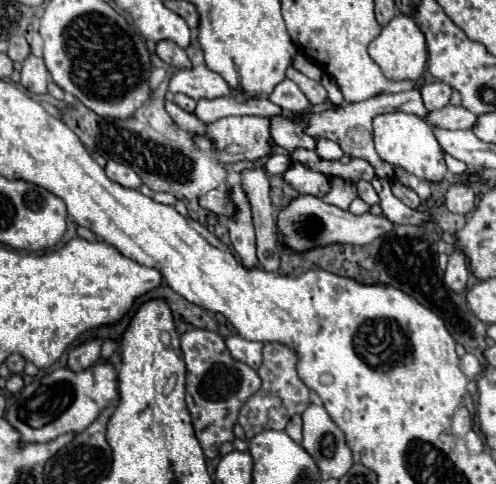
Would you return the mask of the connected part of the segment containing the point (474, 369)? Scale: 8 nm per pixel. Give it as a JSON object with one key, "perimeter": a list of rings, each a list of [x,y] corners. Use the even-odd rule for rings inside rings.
{"perimeter":[[[466,353],[462,359],[460,359],[460,369],[462,369],[462,373],[466,375],[466,377],[476,377],[478,373],[480,373],[480,361],[478,361],[478,357],[474,357],[472,353]]]}

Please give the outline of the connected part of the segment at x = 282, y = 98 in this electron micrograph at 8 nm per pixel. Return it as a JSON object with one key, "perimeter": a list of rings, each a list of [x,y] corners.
{"perimeter":[[[290,79],[280,81],[276,85],[276,89],[268,95],[268,99],[274,105],[278,105],[284,111],[290,111],[290,113],[300,113],[300,111],[304,111],[310,105],[306,95],[300,91],[300,87],[294,81],[290,81]]]}

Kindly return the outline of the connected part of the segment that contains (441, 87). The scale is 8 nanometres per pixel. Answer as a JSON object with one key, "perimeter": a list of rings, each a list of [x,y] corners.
{"perimeter":[[[434,81],[430,85],[424,85],[420,89],[422,93],[422,99],[424,99],[424,105],[428,111],[438,111],[442,107],[448,105],[450,101],[450,95],[452,95],[452,87],[442,83],[442,81]]]}

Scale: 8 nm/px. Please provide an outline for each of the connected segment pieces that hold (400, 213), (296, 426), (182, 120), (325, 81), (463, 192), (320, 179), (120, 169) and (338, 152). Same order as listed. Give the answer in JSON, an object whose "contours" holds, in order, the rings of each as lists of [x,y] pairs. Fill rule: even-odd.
{"contours":[[[[374,177],[372,179],[372,187],[376,189],[376,193],[380,195],[380,207],[382,207],[382,215],[392,221],[394,225],[422,225],[430,219],[428,213],[422,211],[412,211],[408,209],[400,199],[396,199],[390,191],[390,181],[388,179],[380,179]]],[[[296,415],[296,417],[292,417],[288,421],[286,433],[292,437],[292,441],[296,441],[296,443],[302,441],[302,419],[300,419],[300,415]]],[[[166,103],[166,111],[168,111],[168,115],[182,127],[182,129],[186,129],[188,133],[196,133],[198,137],[204,137],[206,135],[206,125],[204,125],[204,121],[200,121],[196,115],[192,115],[192,113],[186,113],[184,109],[180,109],[176,103]]],[[[324,75],[321,84],[327,91],[328,98],[335,105],[341,105],[344,102],[343,94],[337,83],[328,75]]],[[[456,183],[446,193],[446,207],[452,213],[466,215],[466,213],[470,213],[474,209],[474,203],[476,203],[476,195],[474,195],[470,185]]],[[[290,163],[290,167],[284,171],[282,179],[292,185],[298,193],[308,193],[314,197],[324,197],[330,191],[330,177],[324,173],[318,173],[302,163]]],[[[108,161],[108,165],[106,165],[106,175],[108,175],[114,183],[118,183],[118,185],[122,185],[122,187],[128,187],[128,189],[140,189],[140,185],[142,185],[140,177],[138,177],[130,167],[126,167],[126,165],[122,165],[122,163],[116,163],[116,161]]],[[[316,139],[316,149],[314,149],[322,159],[340,159],[344,155],[344,151],[340,149],[340,145],[336,145],[336,141],[328,141],[328,139]]]]}

